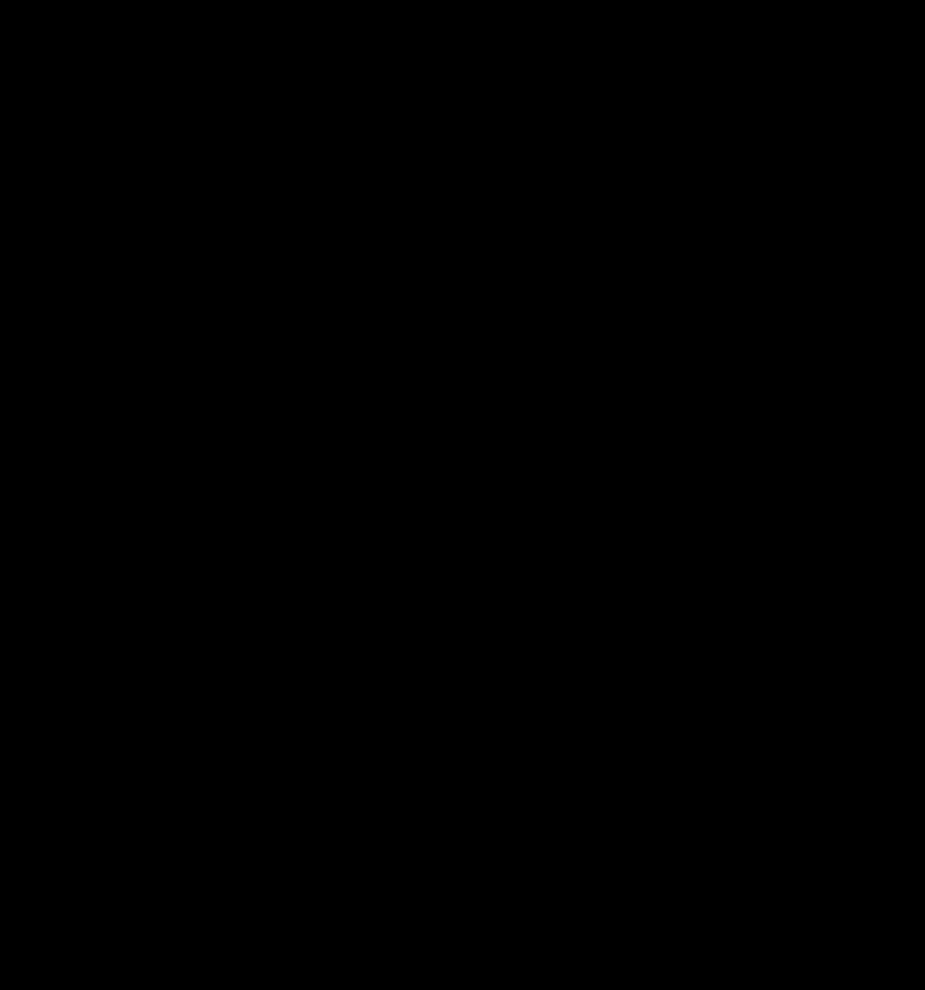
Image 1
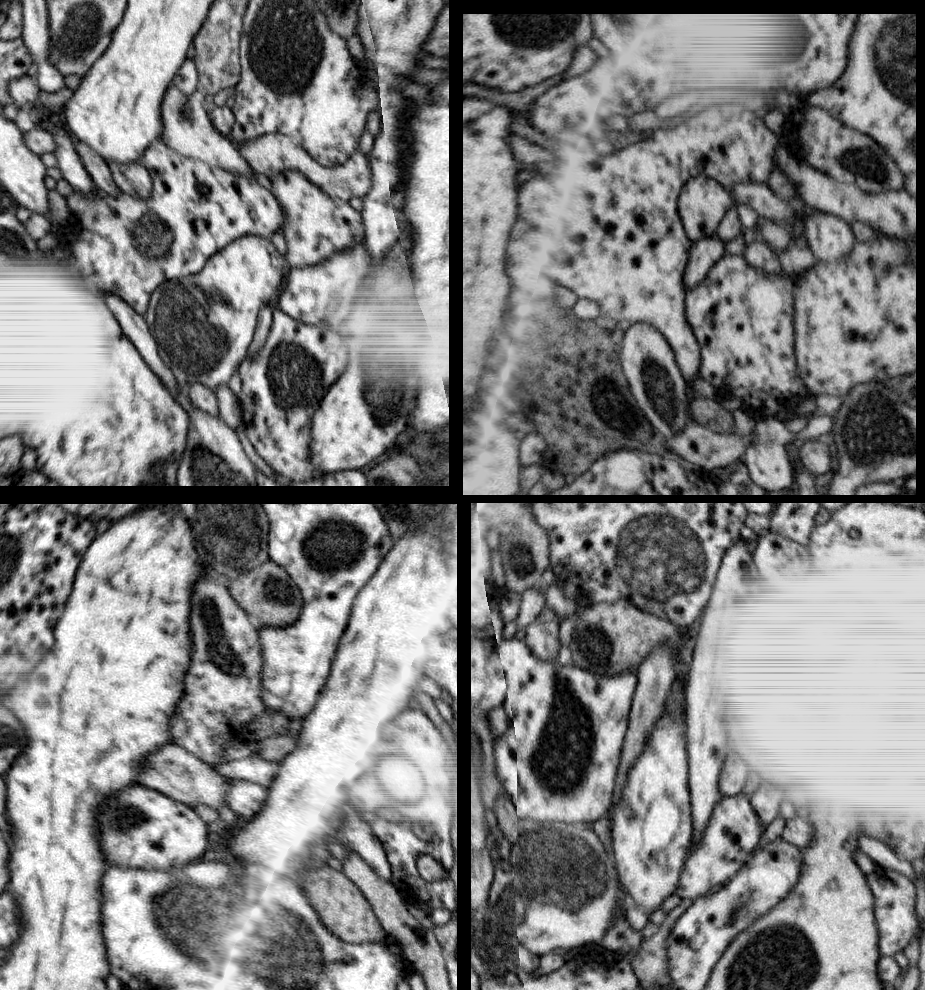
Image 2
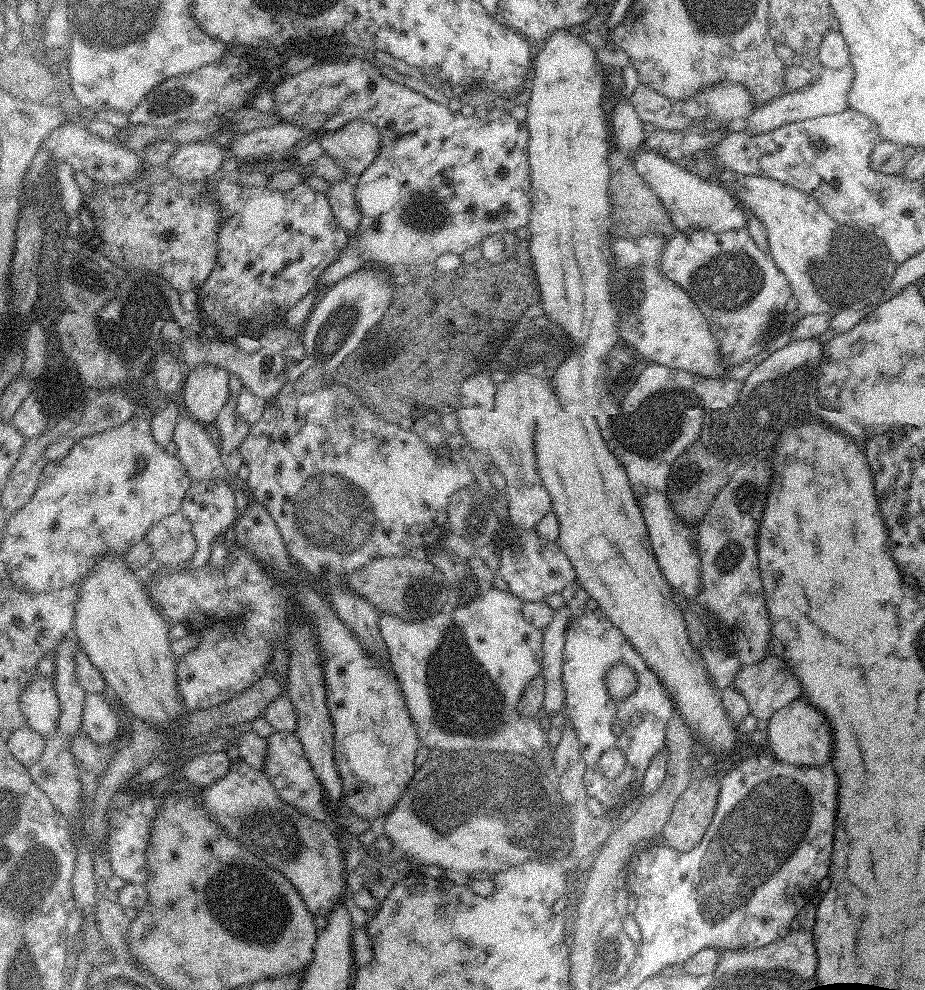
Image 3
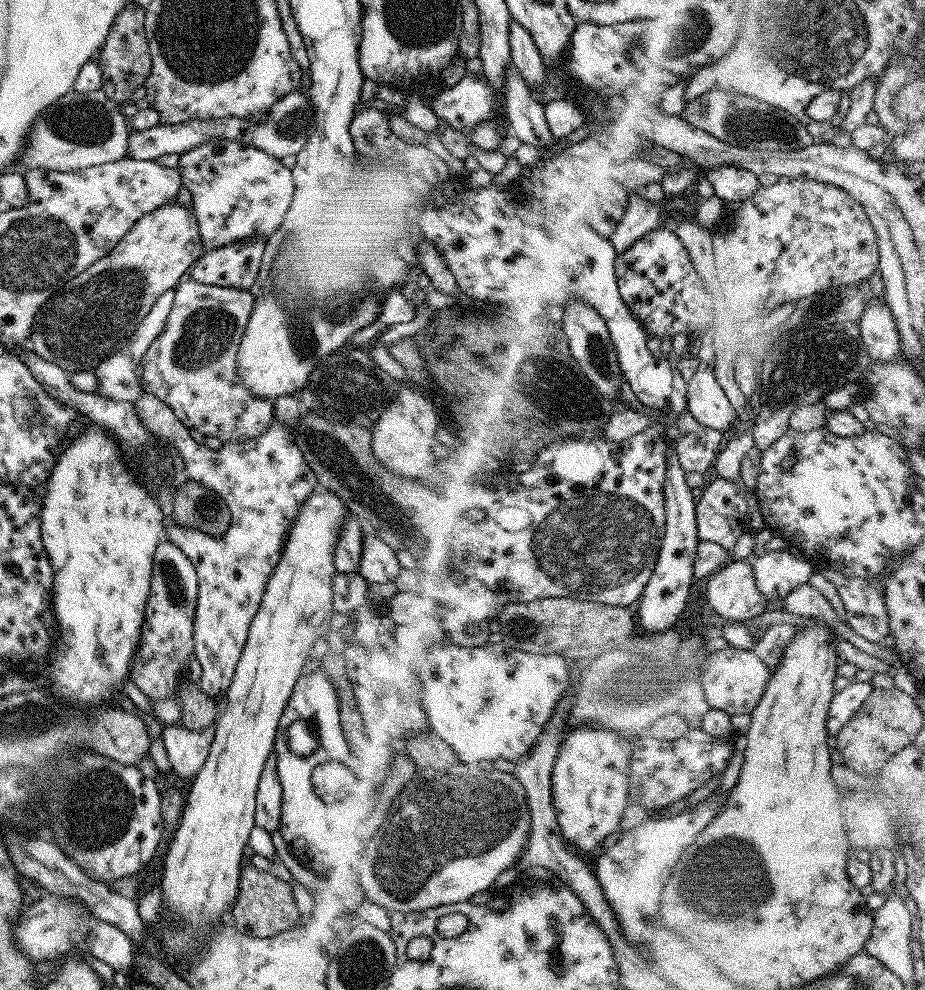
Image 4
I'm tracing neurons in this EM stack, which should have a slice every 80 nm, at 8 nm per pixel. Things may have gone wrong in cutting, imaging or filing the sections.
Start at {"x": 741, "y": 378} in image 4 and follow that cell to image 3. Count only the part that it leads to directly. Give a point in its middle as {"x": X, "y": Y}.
{"x": 167, "y": 375}

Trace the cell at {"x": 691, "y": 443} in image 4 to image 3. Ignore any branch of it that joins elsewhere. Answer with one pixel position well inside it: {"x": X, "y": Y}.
{"x": 231, "y": 431}

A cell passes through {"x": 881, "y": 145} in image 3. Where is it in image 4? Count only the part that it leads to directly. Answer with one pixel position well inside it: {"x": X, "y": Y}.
{"x": 3, "y": 192}

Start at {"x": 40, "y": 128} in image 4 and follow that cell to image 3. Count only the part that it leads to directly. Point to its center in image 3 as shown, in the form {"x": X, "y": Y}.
{"x": 826, "y": 96}

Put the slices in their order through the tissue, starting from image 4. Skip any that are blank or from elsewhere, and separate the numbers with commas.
4, 2, 3

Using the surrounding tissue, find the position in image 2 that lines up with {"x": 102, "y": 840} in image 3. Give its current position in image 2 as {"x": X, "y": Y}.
{"x": 908, "y": 917}

